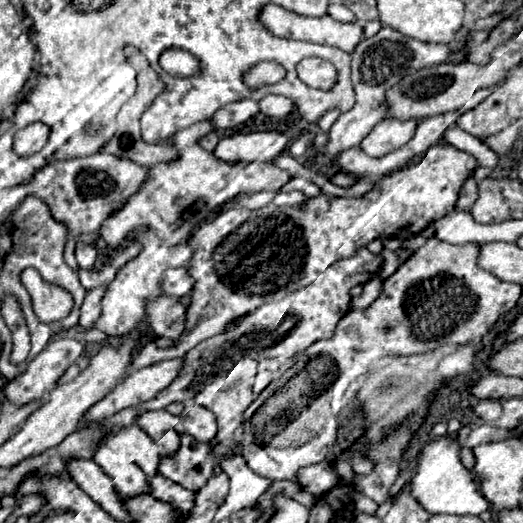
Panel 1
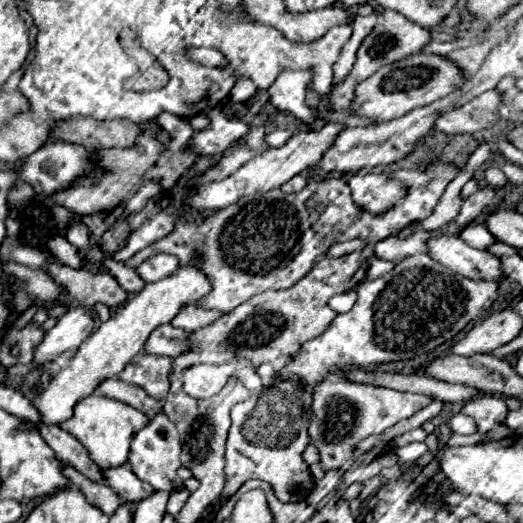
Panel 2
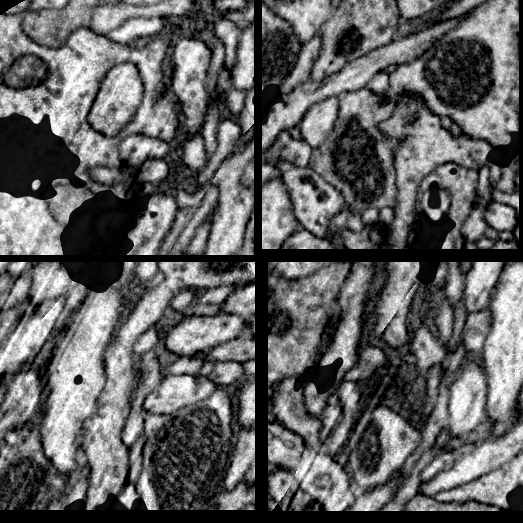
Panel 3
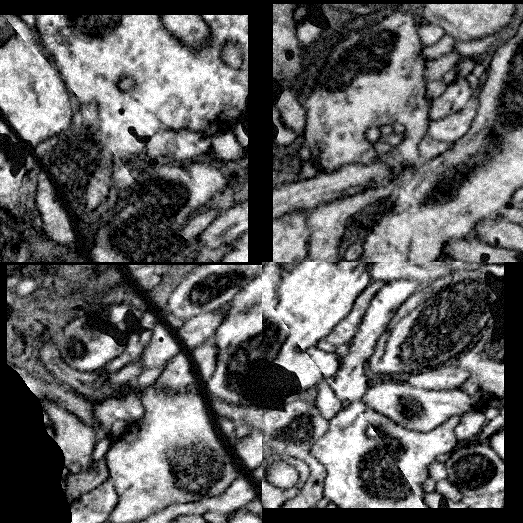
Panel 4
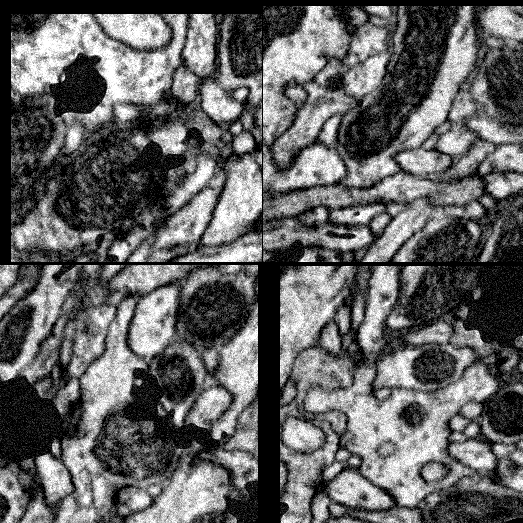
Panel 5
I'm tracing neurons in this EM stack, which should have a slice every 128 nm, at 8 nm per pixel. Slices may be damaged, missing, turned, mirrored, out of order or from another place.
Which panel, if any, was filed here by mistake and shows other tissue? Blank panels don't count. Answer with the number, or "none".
none

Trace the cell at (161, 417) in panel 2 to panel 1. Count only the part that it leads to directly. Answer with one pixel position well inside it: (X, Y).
(192, 465)

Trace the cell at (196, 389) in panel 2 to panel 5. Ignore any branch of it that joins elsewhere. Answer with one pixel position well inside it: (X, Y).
(211, 406)

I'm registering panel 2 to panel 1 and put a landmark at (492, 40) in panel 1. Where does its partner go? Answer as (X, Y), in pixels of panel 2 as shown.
(490, 26)

